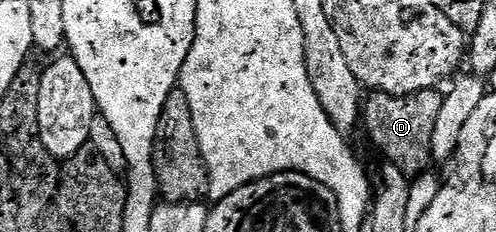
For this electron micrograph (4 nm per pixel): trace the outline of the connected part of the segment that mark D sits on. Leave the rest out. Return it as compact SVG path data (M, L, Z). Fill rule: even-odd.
M438 89L429 91L417 91L411 95L389 95L383 91L375 91L367 94L360 116L361 122L366 123L366 135L370 143L383 156L385 162L396 165L407 177L415 177L432 163L430 150L432 149L432 129L436 129L436 117L440 117L440 105L442 104L443 92Z

